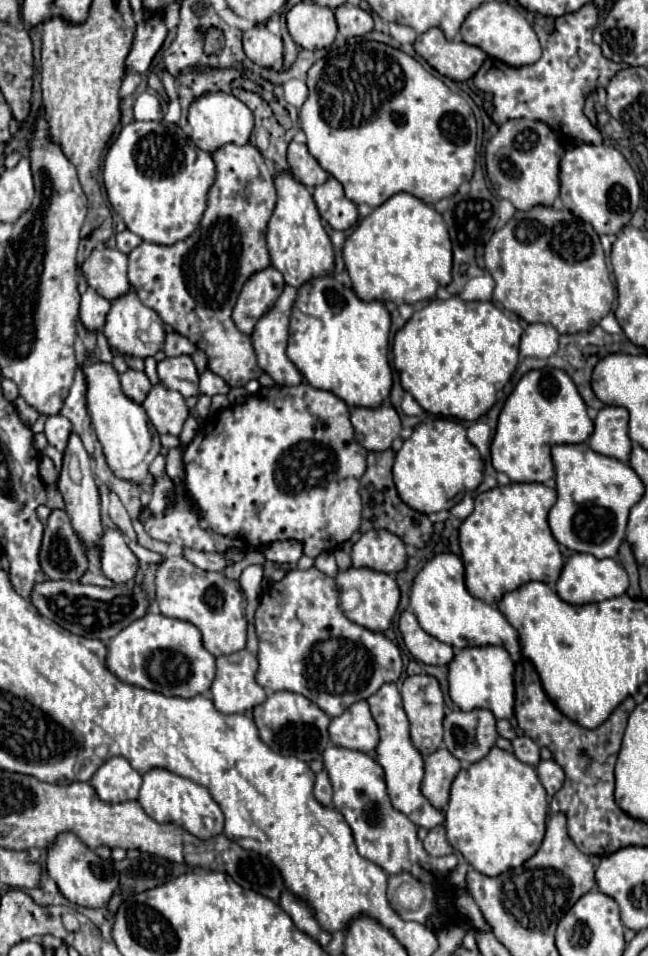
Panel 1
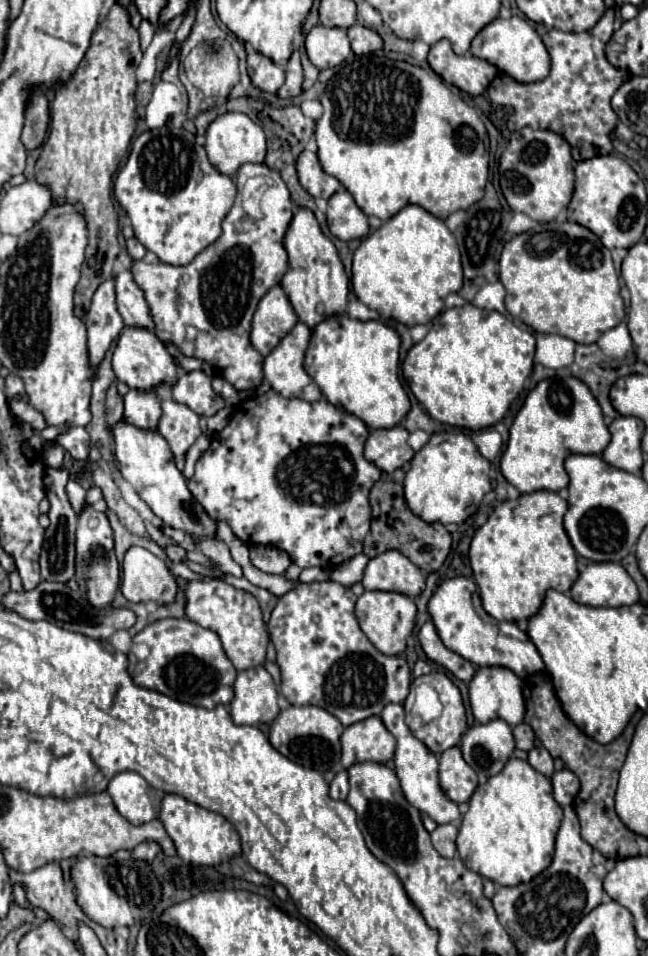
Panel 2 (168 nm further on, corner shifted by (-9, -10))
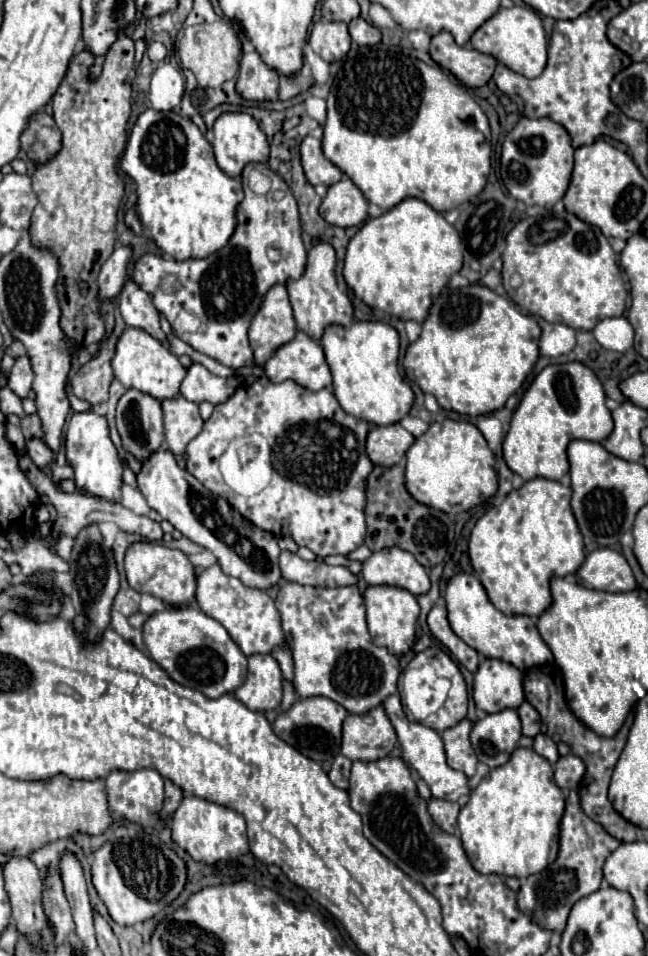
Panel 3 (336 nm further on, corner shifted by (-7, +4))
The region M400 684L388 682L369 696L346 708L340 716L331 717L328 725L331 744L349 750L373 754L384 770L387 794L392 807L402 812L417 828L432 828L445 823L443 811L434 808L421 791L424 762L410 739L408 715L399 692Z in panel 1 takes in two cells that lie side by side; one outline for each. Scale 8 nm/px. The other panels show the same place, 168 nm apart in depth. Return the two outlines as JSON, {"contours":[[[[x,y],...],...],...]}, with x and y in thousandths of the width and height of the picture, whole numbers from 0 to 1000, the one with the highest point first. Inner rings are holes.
{"contours":[[[[599,713],[566,730],[571,746],[585,764],[585,777],[580,779],[576,791],[593,805],[597,831],[605,844],[630,855],[644,866],[667,868],[687,861],[687,853],[684,848],[670,845],[651,831],[653,792],[633,773],[630,748],[622,740],[616,719],[614,714]]],[[[554,732],[525,749],[511,750],[506,766],[511,778],[566,789],[577,789],[585,777],[583,759],[566,732]]]]}

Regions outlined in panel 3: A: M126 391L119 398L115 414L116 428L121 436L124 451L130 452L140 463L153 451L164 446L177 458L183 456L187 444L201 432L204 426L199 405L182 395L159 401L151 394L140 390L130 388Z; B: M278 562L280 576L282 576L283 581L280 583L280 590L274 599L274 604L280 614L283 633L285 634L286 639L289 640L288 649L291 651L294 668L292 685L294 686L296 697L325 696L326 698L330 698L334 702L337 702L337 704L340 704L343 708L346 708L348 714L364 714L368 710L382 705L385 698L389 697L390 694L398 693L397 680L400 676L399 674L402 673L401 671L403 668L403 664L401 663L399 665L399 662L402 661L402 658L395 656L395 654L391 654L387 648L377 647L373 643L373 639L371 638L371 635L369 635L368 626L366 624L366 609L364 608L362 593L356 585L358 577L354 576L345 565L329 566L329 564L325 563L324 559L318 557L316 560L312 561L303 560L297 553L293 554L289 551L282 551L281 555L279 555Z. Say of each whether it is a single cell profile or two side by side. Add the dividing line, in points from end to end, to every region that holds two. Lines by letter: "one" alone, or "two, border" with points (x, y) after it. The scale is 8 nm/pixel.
A: two, border (161, 401), (161, 418), (165, 445)
B: two, border (283, 580), (328, 587), (343, 584), (355, 585)

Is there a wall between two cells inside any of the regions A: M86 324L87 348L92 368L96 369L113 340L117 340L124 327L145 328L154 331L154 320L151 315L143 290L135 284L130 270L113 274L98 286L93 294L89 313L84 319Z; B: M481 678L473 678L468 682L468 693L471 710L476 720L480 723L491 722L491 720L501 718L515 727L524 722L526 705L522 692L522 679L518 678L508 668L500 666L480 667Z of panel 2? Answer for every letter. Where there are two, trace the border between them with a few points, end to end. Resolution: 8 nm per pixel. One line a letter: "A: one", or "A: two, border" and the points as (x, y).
A: two, border (114, 274), (116, 310), (125, 326)
B: one

